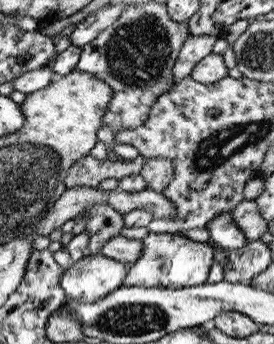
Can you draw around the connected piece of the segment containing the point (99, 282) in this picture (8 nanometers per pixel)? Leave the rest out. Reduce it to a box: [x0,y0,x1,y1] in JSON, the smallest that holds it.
[58,254,127,302]

